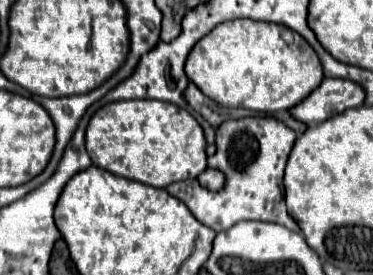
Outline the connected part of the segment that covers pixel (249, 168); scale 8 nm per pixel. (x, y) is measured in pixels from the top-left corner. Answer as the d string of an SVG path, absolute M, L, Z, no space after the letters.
M247 117L229 119L217 129L217 153L209 157L209 167L225 173L227 183L221 191L213 193L199 185L199 181L179 181L169 185L167 191L179 197L189 211L213 231L227 231L237 221L273 221L285 225L291 231L299 231L299 225L291 219L283 197L283 169L289 151L295 143L295 131L285 127L281 121L271 117Z

